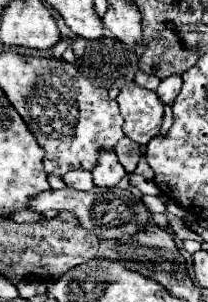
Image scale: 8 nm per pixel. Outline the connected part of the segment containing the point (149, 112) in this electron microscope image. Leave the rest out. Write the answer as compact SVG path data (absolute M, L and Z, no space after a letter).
M131 81L121 89L117 103L125 119L125 137L133 139L137 145L147 145L155 135L159 135L163 121L163 103L155 91L141 89Z

